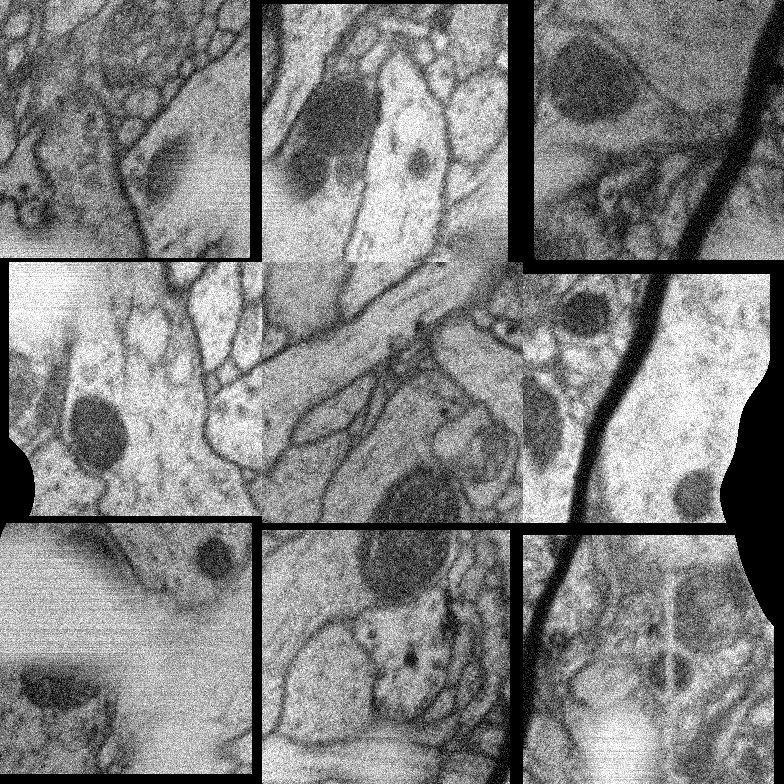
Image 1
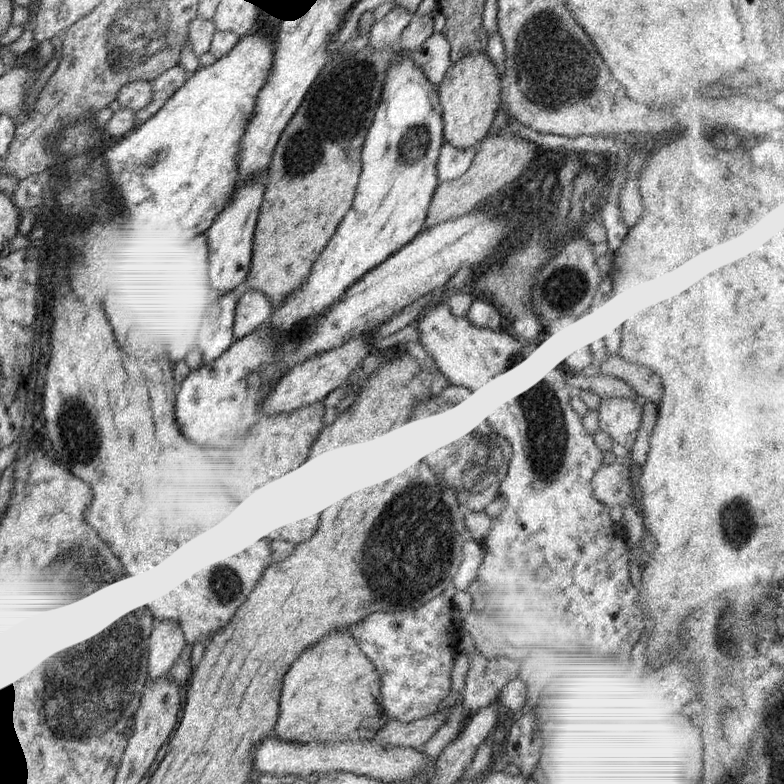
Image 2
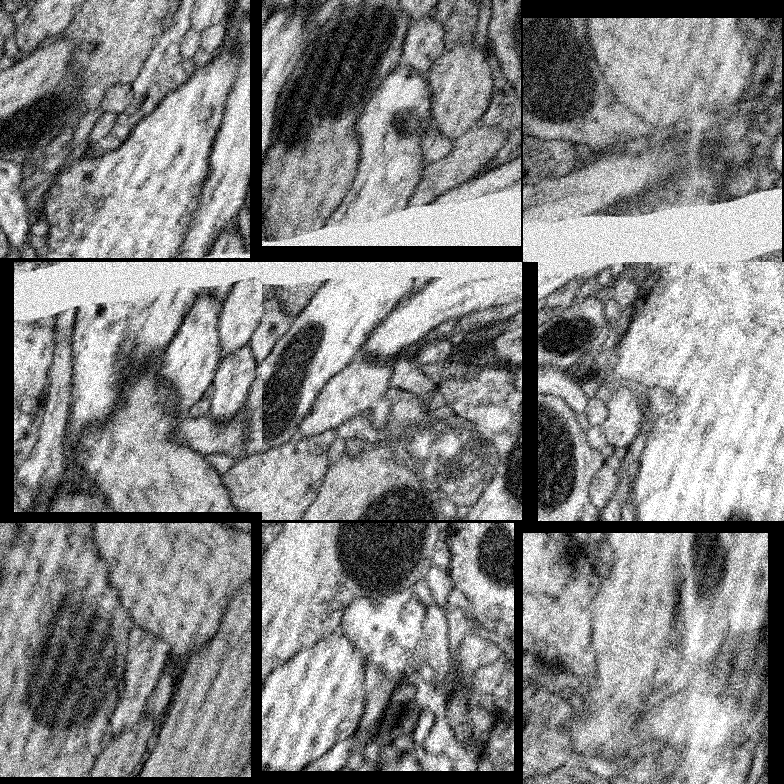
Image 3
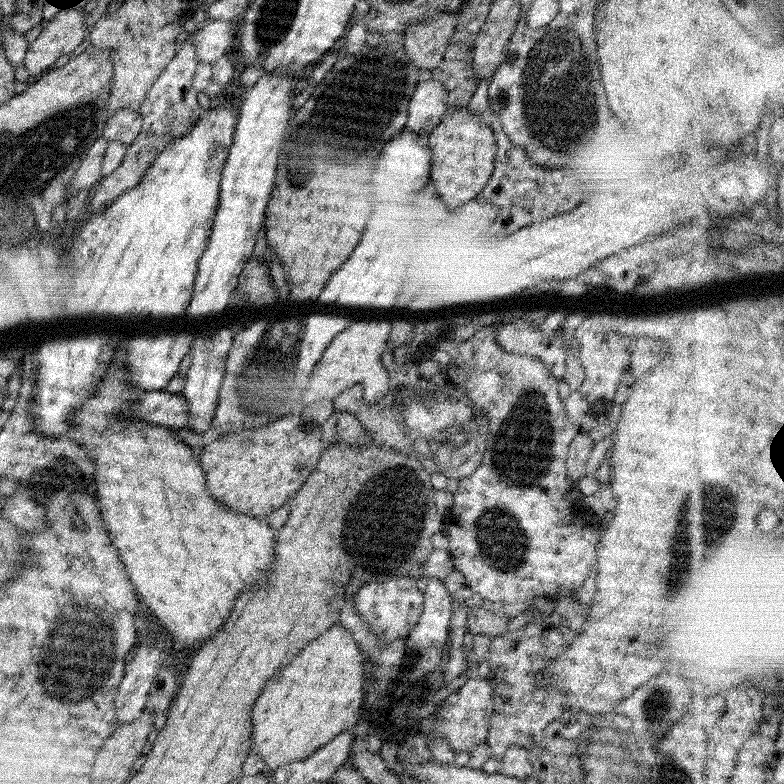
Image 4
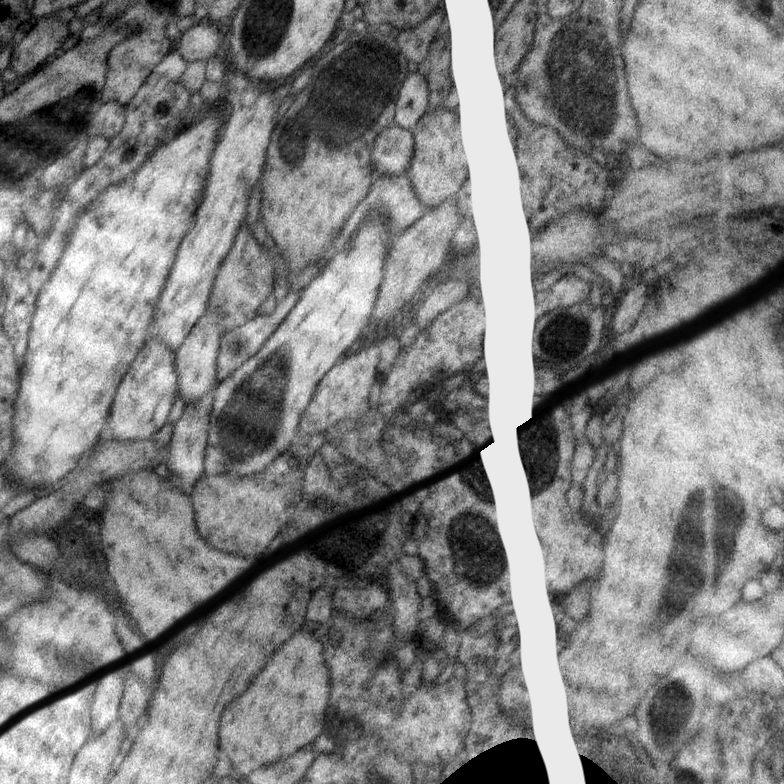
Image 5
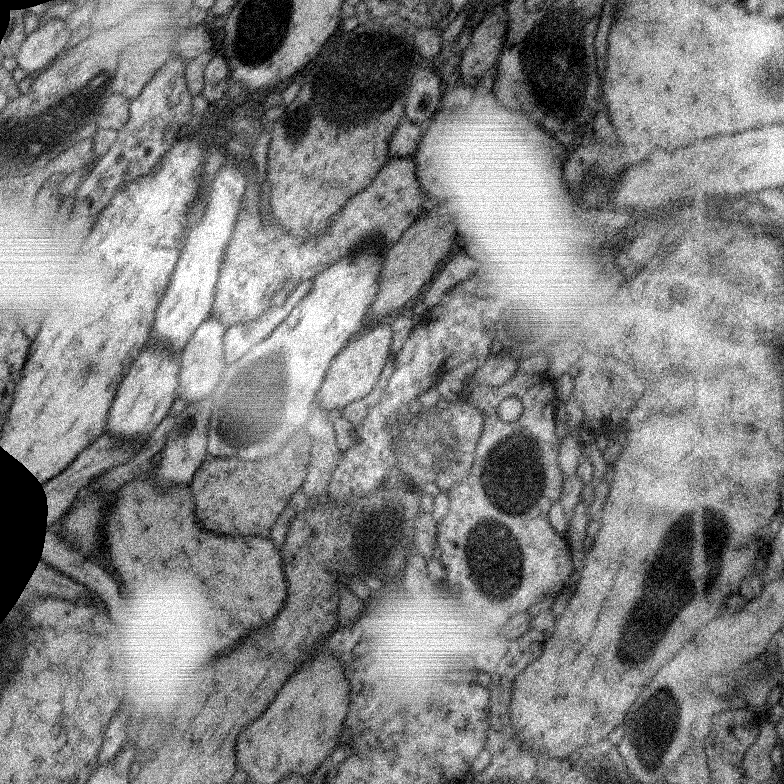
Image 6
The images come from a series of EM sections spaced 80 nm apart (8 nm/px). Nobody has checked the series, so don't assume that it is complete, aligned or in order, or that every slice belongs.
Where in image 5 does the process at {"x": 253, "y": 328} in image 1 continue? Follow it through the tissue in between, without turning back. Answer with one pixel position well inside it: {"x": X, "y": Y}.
{"x": 187, "y": 451}

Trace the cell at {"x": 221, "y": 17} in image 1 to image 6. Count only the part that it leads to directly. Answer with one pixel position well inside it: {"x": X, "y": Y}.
{"x": 197, "y": 41}

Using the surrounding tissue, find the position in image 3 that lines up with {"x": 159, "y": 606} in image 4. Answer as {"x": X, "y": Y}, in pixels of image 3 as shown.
{"x": 152, "y": 627}

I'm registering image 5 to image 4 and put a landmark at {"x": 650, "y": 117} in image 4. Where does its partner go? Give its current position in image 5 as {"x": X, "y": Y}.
{"x": 673, "y": 113}

